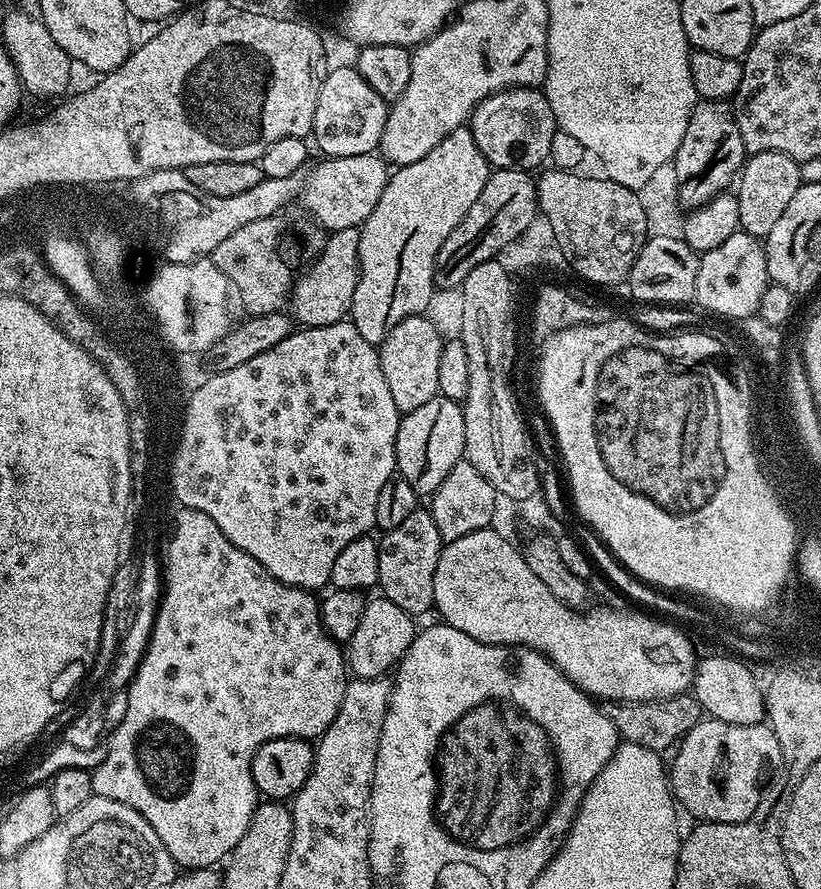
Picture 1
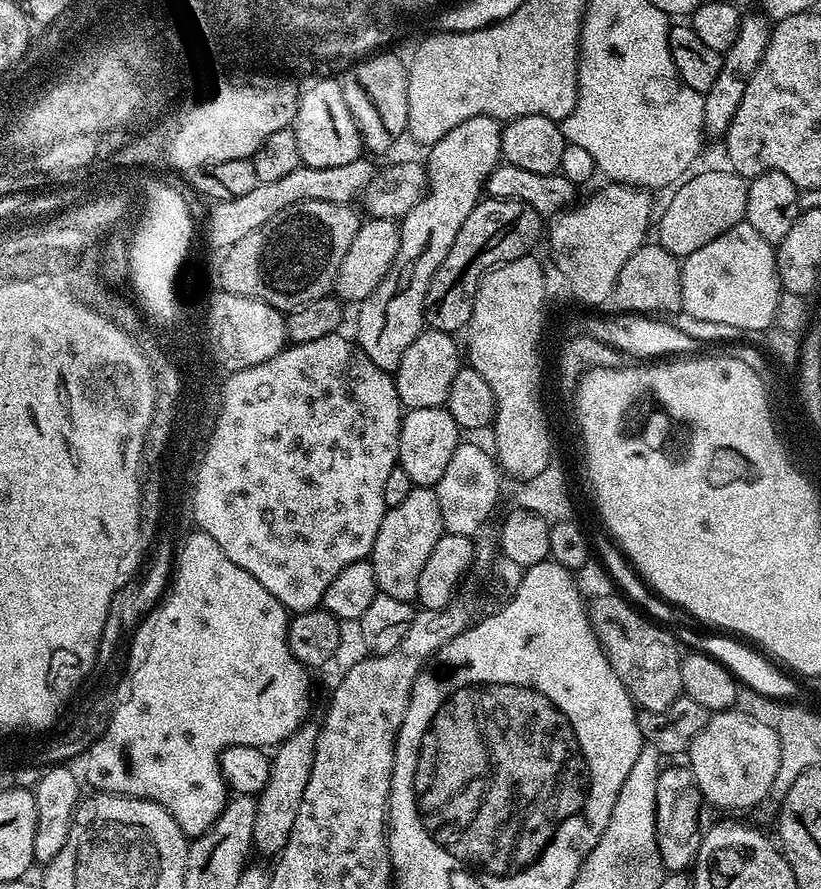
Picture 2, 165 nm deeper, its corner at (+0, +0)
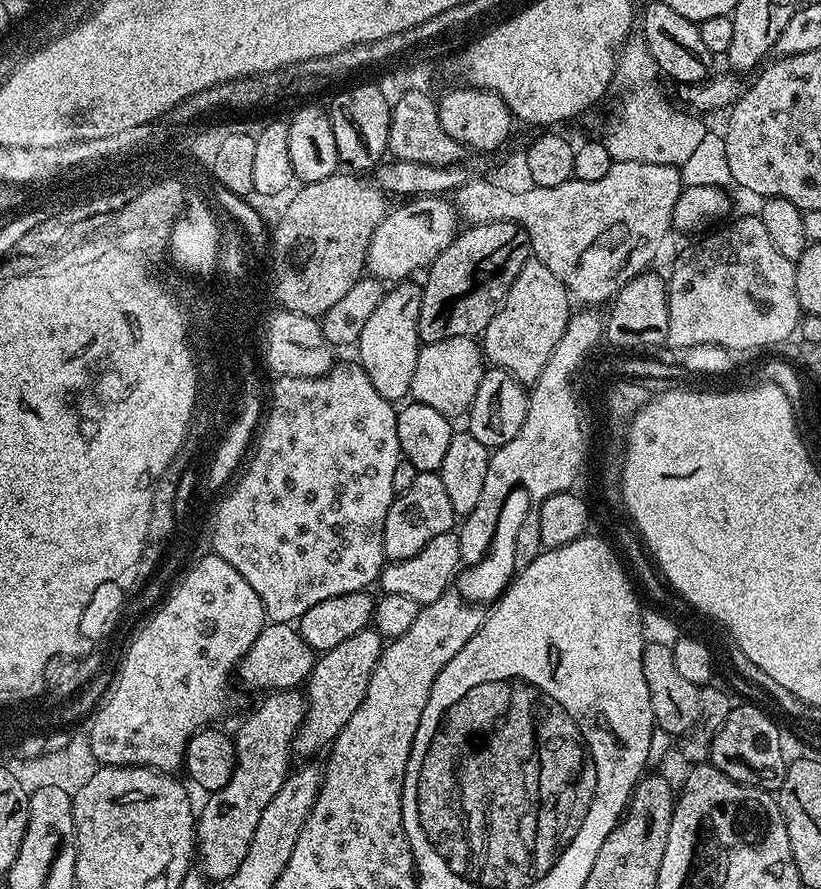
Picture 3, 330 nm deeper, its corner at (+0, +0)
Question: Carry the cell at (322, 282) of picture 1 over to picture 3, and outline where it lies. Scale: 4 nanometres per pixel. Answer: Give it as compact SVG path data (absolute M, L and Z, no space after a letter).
M443 195L417 196L401 204L404 205L393 207L378 222L364 259L367 275L381 282L404 282L414 272L423 273L458 234L458 213L451 199Z

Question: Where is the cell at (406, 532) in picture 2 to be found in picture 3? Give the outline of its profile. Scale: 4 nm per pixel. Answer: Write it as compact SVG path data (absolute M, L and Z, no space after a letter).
M417 472L414 482L410 482L410 490L399 493L393 499L390 510L386 514L384 527L385 561L414 558L430 542L430 538L438 538L438 534L446 534L457 527L458 517L454 506L450 506L450 498L446 495L446 486L442 486L439 472Z

